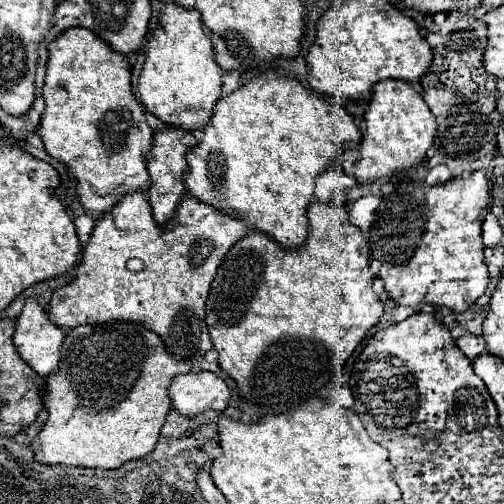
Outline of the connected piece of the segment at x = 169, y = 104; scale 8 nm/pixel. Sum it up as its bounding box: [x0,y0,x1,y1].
[138,1,222,131]

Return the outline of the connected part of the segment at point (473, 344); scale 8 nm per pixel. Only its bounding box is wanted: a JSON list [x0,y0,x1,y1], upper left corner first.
[456,333,486,361]

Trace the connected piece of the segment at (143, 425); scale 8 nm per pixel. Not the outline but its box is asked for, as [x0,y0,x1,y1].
[32,321,192,469]

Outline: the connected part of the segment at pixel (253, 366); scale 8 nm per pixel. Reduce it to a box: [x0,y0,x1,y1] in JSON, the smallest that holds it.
[206,201,384,407]

